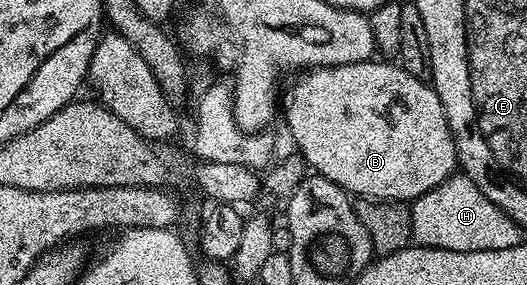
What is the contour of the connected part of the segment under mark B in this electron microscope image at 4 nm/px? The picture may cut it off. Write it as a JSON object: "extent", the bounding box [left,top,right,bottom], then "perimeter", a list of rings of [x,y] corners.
{"extent":[281,59,459,202],"perimeter":[[[378,59],[363,60],[359,64],[342,64],[332,68],[312,68],[296,75],[291,89],[281,96],[281,116],[287,119],[287,128],[299,147],[305,163],[311,167],[312,173],[324,176],[329,182],[341,186],[352,197],[366,198],[371,202],[414,202],[418,196],[424,196],[429,190],[441,186],[450,176],[456,175],[459,155],[455,149],[455,139],[449,130],[449,122],[445,118],[445,106],[441,106],[441,98],[428,81],[413,78],[398,63],[378,64]]]}

